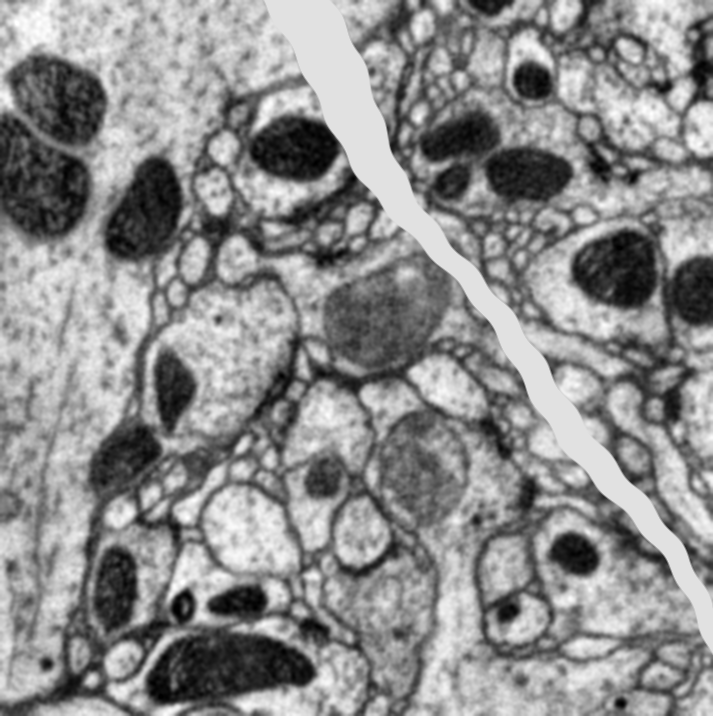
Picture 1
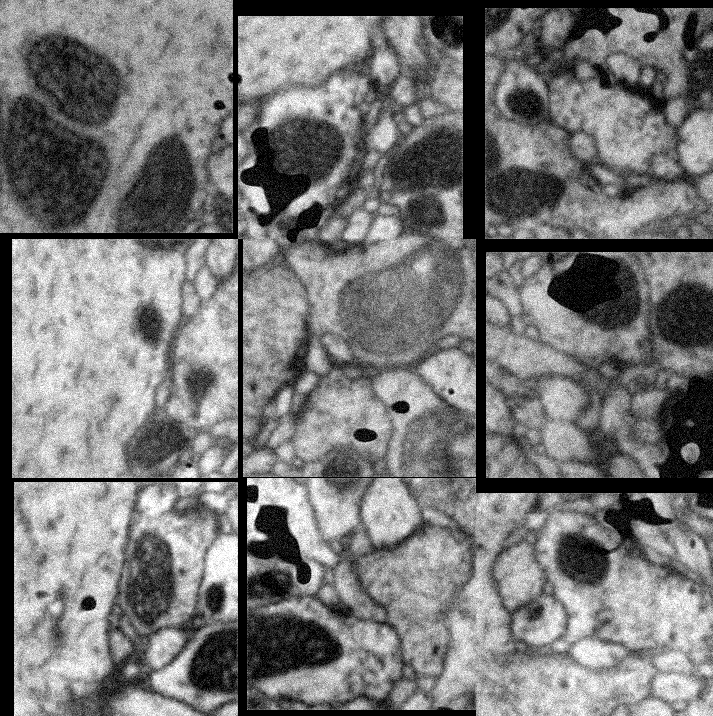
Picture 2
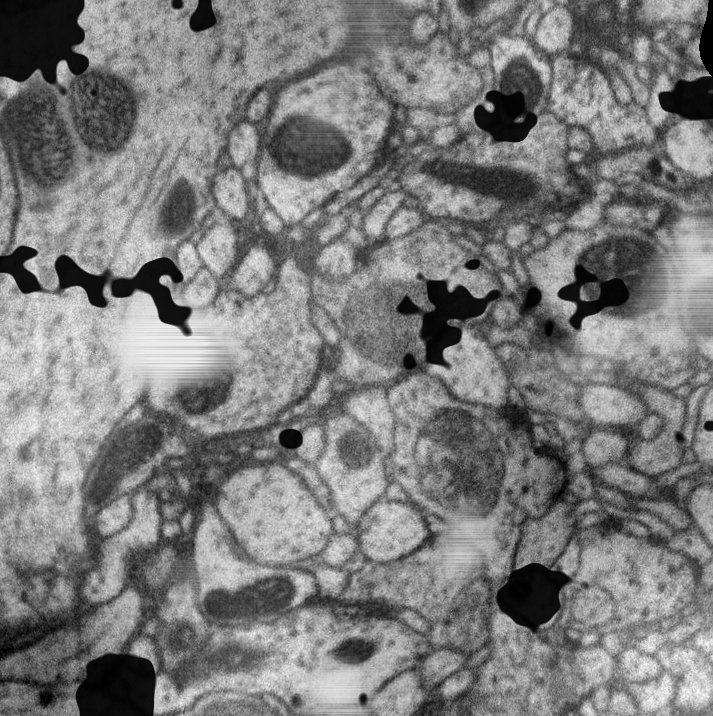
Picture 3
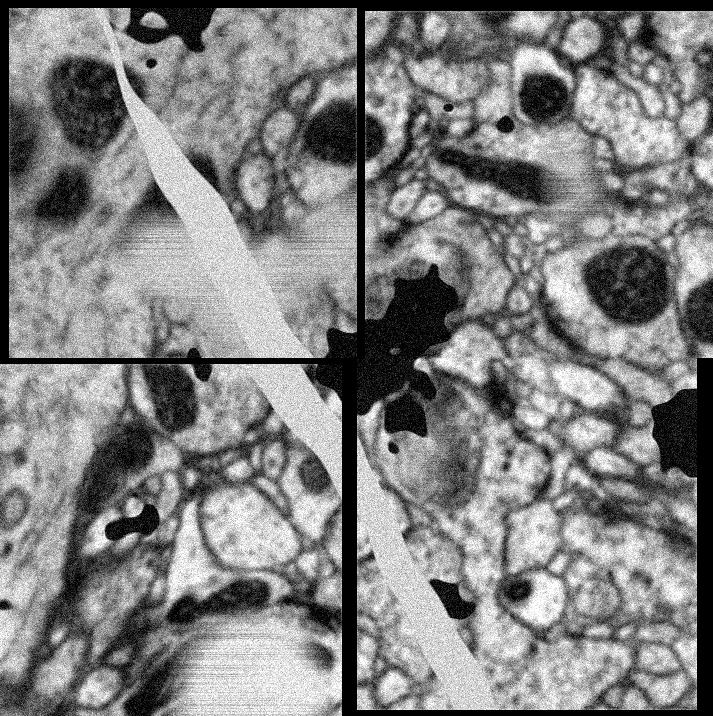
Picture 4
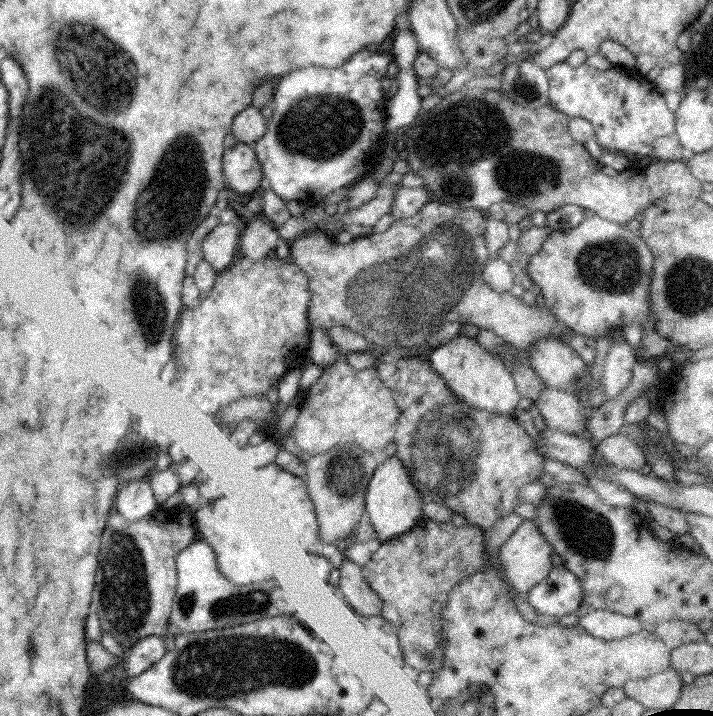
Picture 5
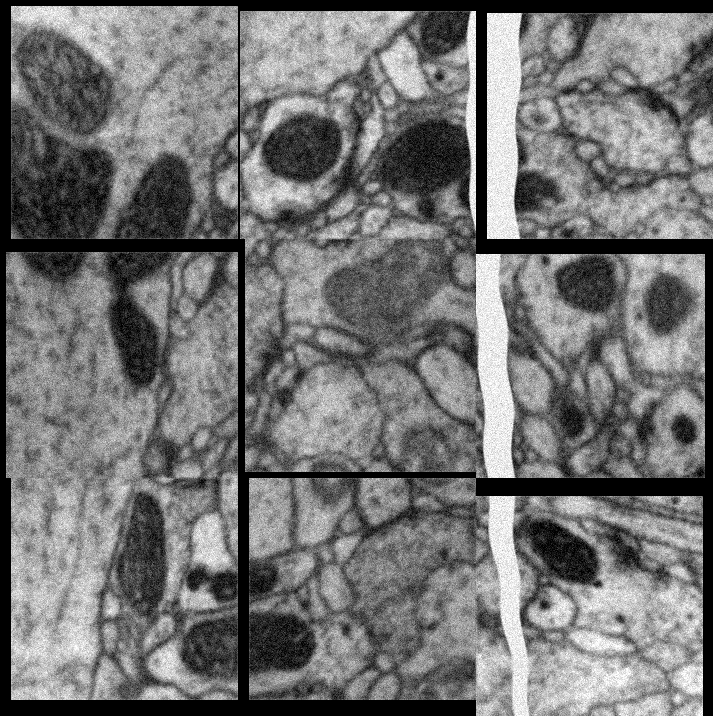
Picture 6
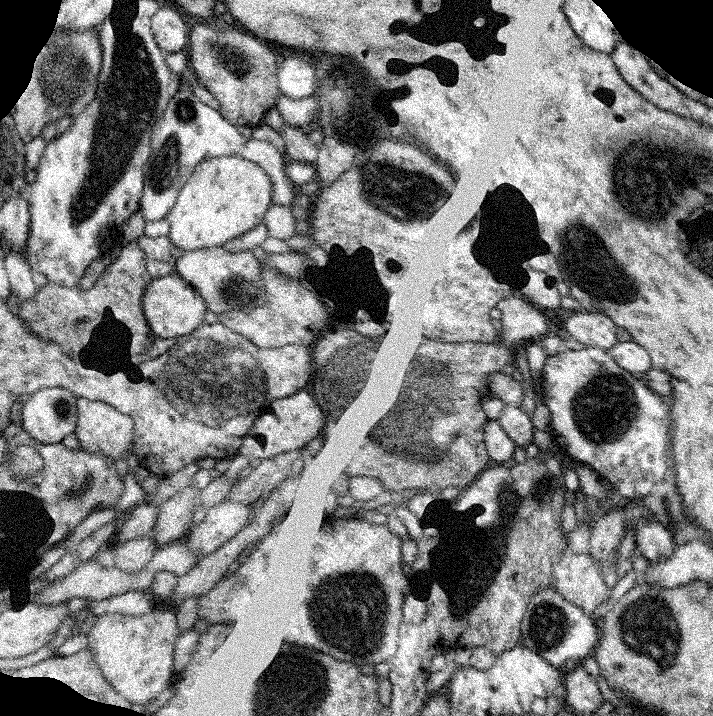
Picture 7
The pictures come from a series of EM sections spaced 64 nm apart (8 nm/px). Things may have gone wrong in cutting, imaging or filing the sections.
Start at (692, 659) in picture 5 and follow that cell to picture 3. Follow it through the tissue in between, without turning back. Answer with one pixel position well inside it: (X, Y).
(634, 667)

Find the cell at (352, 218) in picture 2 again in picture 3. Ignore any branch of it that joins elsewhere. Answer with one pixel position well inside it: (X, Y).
(375, 221)

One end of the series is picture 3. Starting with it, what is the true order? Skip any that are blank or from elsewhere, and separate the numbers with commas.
3, 4, 7, 1, 2, 5, 6

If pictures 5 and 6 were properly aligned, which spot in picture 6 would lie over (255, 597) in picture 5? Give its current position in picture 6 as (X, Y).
(261, 573)

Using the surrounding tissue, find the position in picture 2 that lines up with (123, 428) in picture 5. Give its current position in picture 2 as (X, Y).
(150, 414)

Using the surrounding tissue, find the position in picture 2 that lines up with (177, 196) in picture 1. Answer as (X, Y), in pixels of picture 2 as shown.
(192, 178)

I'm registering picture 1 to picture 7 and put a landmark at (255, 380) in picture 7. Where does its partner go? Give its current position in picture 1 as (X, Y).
(410, 425)

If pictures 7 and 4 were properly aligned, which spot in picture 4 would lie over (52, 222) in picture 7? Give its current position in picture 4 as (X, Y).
(331, 681)

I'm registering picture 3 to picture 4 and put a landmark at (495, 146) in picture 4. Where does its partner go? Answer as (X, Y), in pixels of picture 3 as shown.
(475, 151)

